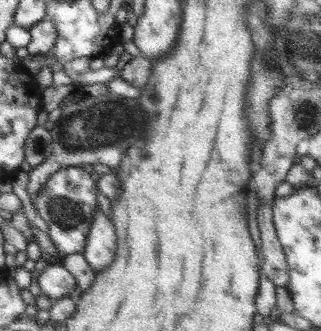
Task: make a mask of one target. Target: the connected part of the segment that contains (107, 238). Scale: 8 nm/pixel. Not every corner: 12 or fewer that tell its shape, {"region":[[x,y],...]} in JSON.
{"region":[[95,209],[82,253],[97,274],[113,261],[112,220]]}

